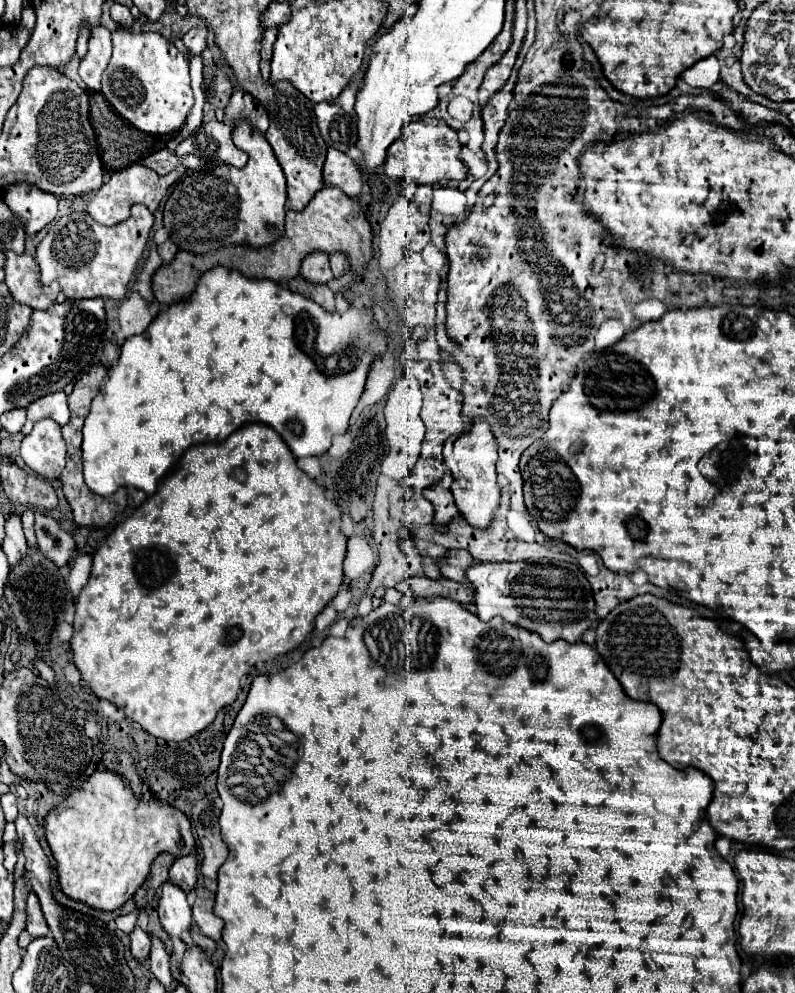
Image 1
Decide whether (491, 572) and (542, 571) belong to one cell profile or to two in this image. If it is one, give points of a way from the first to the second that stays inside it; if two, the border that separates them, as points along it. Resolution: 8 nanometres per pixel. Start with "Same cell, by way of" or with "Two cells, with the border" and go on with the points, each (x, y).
Same cell, by way of (515, 566)

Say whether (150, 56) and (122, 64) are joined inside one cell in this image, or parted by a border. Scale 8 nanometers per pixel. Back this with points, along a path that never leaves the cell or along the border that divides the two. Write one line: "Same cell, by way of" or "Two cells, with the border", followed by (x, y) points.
Same cell, by way of (137, 61)

